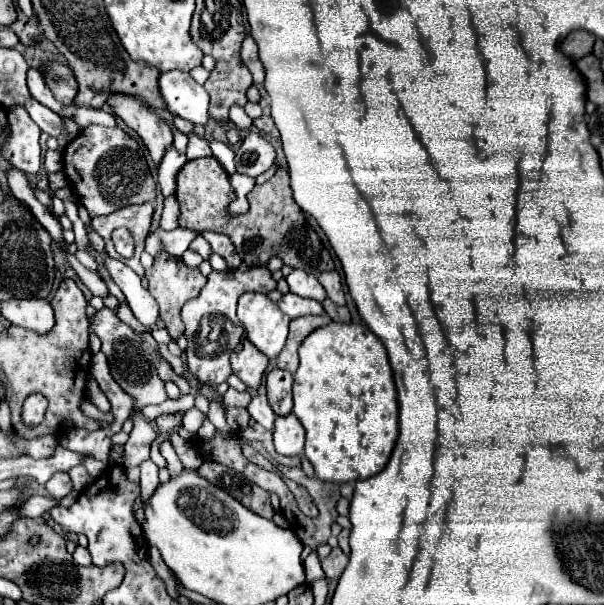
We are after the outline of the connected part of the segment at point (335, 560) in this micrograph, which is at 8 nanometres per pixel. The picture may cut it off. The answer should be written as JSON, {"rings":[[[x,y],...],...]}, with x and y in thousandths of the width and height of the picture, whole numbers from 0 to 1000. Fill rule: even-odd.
{"rings":[[[551,906],[531,936],[545,959],[561,959],[561,952],[568,949],[568,942],[575,936],[575,919],[565,912],[565,906]]]}

